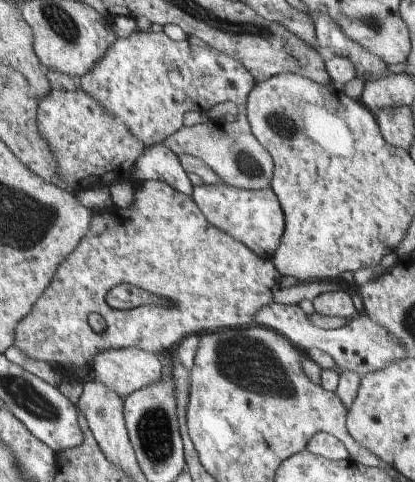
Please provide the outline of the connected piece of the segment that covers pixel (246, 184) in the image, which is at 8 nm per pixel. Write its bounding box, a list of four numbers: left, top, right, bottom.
[161,109,273,190]

